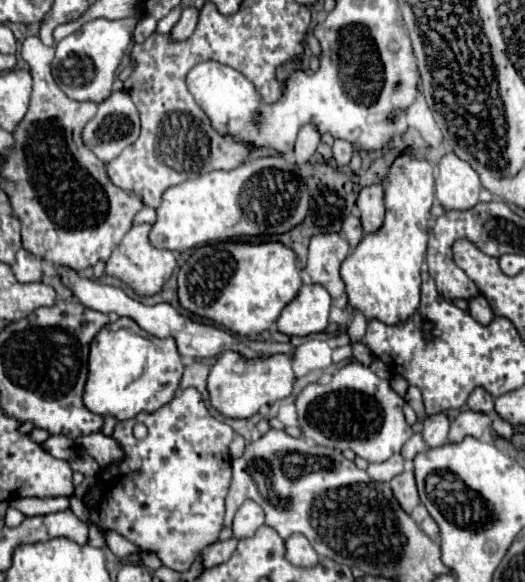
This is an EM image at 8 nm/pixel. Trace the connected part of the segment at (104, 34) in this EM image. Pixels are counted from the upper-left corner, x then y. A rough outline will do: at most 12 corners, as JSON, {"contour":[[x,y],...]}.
{"contour":[[138,16],[98,18],[56,46],[52,76],[102,102]]}

